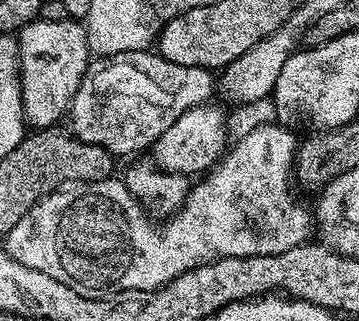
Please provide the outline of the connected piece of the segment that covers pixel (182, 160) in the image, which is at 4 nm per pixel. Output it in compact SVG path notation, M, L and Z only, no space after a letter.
M212 105L196 106L178 116L178 120L174 120L174 124L170 124L170 128L166 128L166 132L162 132L162 136L158 136L150 148L151 161L161 170L168 170L172 174L207 175L225 153L229 145L228 138L230 139L229 119L225 112L223 114L218 107Z

